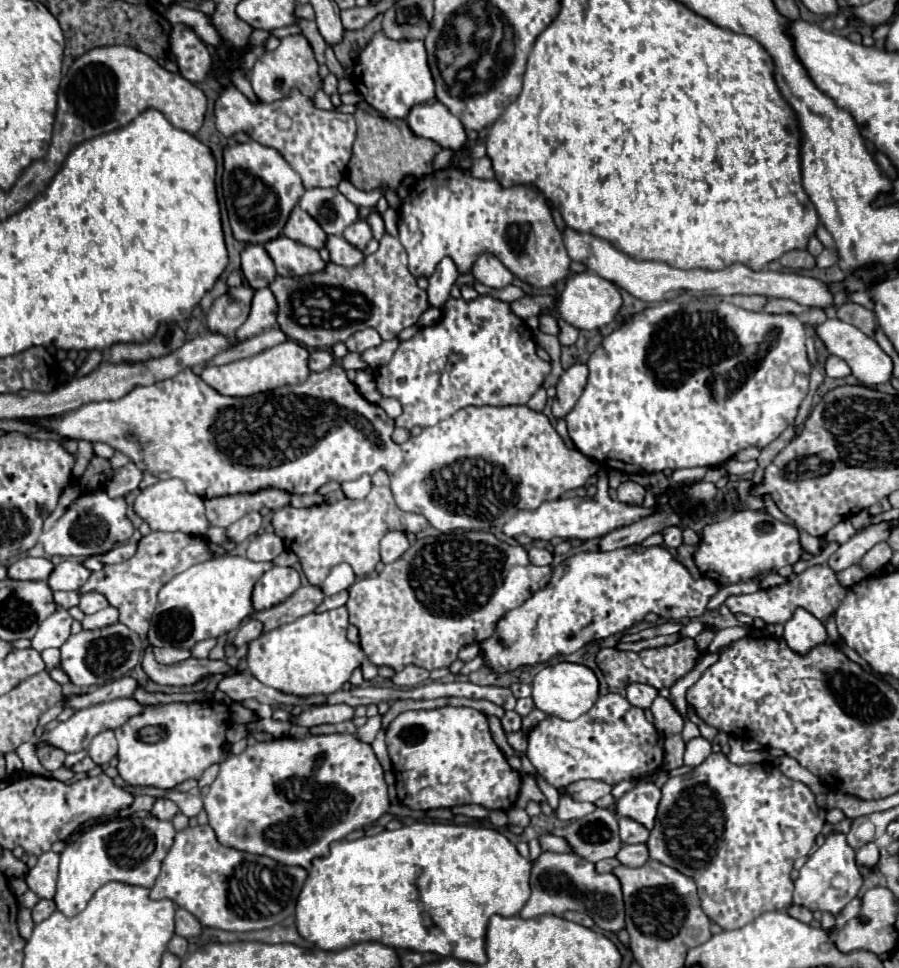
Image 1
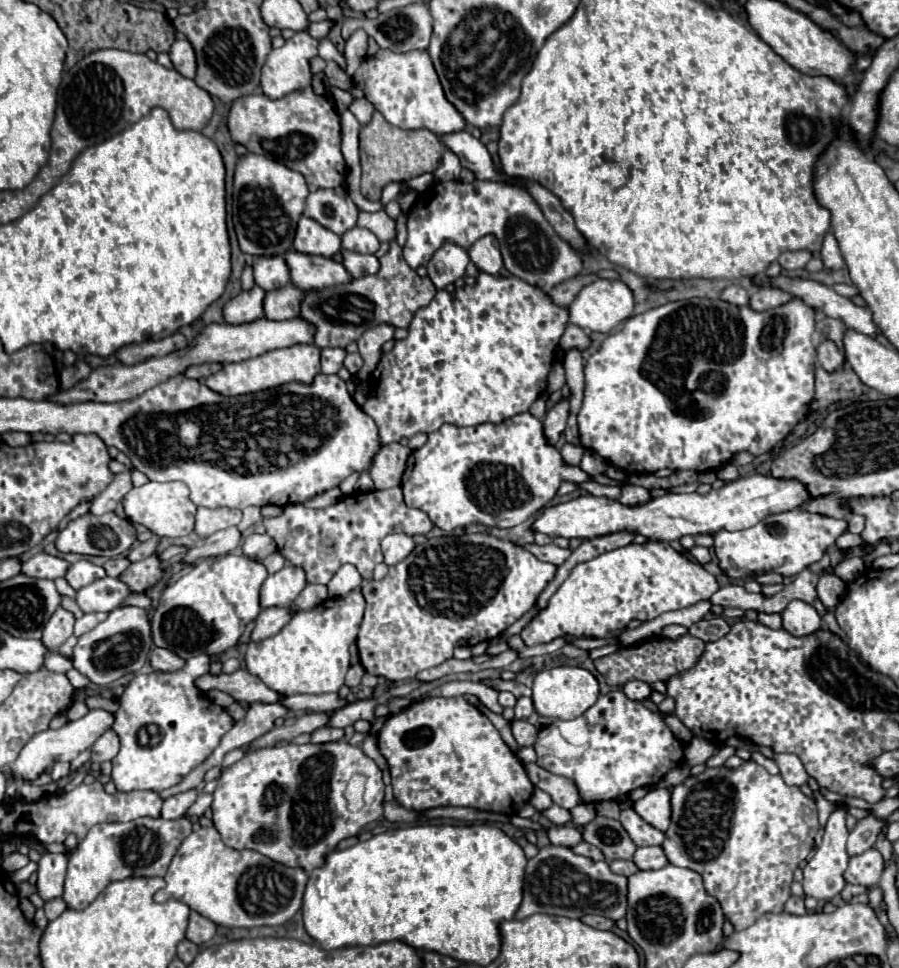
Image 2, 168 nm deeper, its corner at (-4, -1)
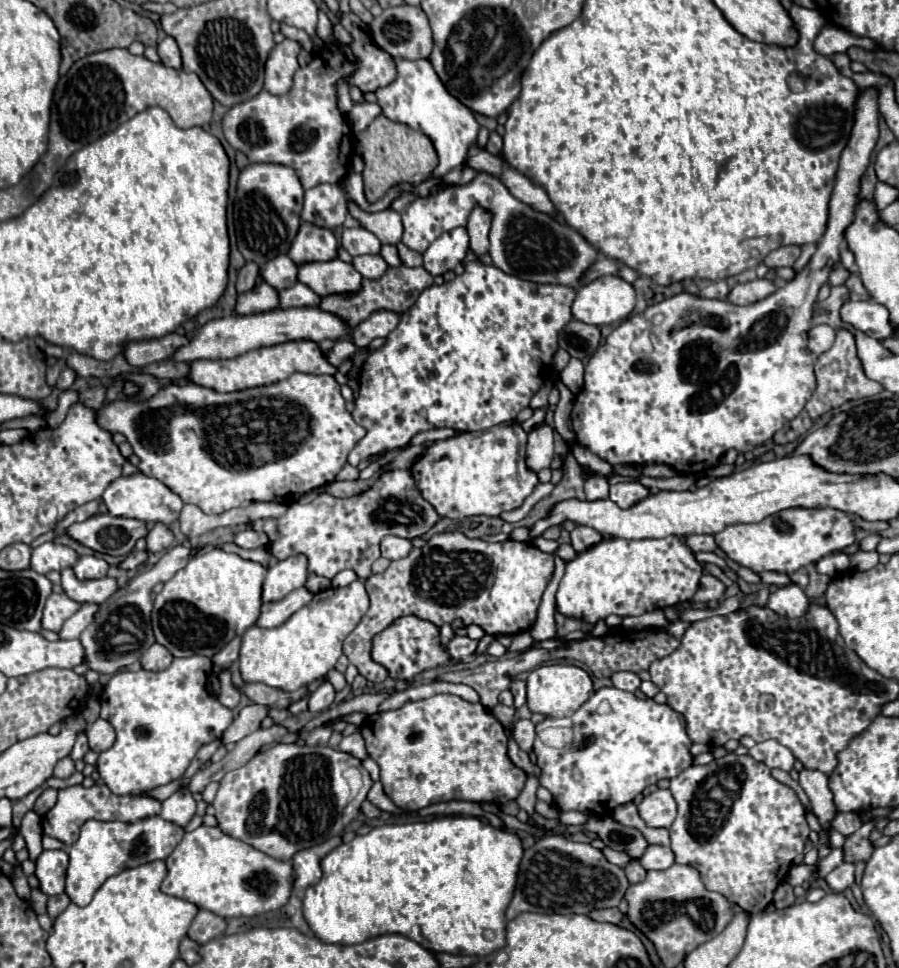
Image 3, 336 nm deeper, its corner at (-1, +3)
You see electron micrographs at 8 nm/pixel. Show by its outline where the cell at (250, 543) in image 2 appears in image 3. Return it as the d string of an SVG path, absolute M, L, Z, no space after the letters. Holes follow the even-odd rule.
M244 529L236 535L234 543L238 547L244 547L244 549L254 549L254 547L264 547L268 545L268 537L264 533L258 533L254 529Z

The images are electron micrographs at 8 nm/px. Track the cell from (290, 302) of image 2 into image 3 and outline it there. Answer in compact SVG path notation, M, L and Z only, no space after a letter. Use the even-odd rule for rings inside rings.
M296 283L288 289L282 289L278 293L280 297L280 309L292 309L292 307L316 307L320 297L306 285Z

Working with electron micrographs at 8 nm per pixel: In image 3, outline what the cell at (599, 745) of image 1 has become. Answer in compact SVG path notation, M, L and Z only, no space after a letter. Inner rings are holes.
M604 687L594 691L590 699L578 709L576 715L562 719L552 719L552 717L544 719L540 725L536 725L536 733L542 740L534 741L536 763L542 769L540 785L554 795L556 807L564 811L586 809L594 815L606 817L614 811L614 807L632 801L648 785L658 783L660 779L672 779L692 765L692 755L690 755L692 741L686 735L682 717L674 713L668 705L658 705L652 699L646 701L638 699L634 693L620 691L616 687Z

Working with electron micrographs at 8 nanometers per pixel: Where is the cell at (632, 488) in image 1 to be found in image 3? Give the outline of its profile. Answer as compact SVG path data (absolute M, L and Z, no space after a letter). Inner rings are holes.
M622 481L616 485L610 485L610 499L622 509L632 507L634 503L642 501L646 495L648 495L648 489L636 481Z

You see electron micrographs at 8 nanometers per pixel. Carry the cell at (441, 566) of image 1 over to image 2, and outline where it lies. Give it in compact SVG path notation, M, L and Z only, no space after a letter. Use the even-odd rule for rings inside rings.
M487 533L429 539L427 543L417 545L407 559L389 567L387 577L363 583L361 591L367 609L357 637L359 661L369 675L387 681L411 681L419 671L451 659L455 647L471 647L479 641L489 641L501 635L535 605L541 591L555 577L555 571L557 567L553 563L539 561L527 549Z

